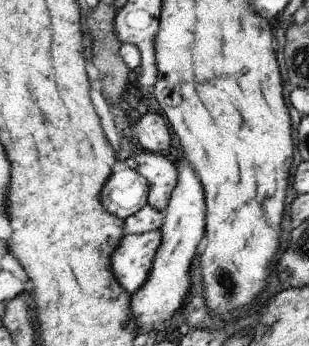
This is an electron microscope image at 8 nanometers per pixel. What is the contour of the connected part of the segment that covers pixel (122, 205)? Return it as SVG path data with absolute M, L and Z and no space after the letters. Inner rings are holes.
M129 167L117 171L109 179L111 184L103 188L103 204L107 204L107 212L125 220L138 213L148 204L149 185L147 179L139 171Z

